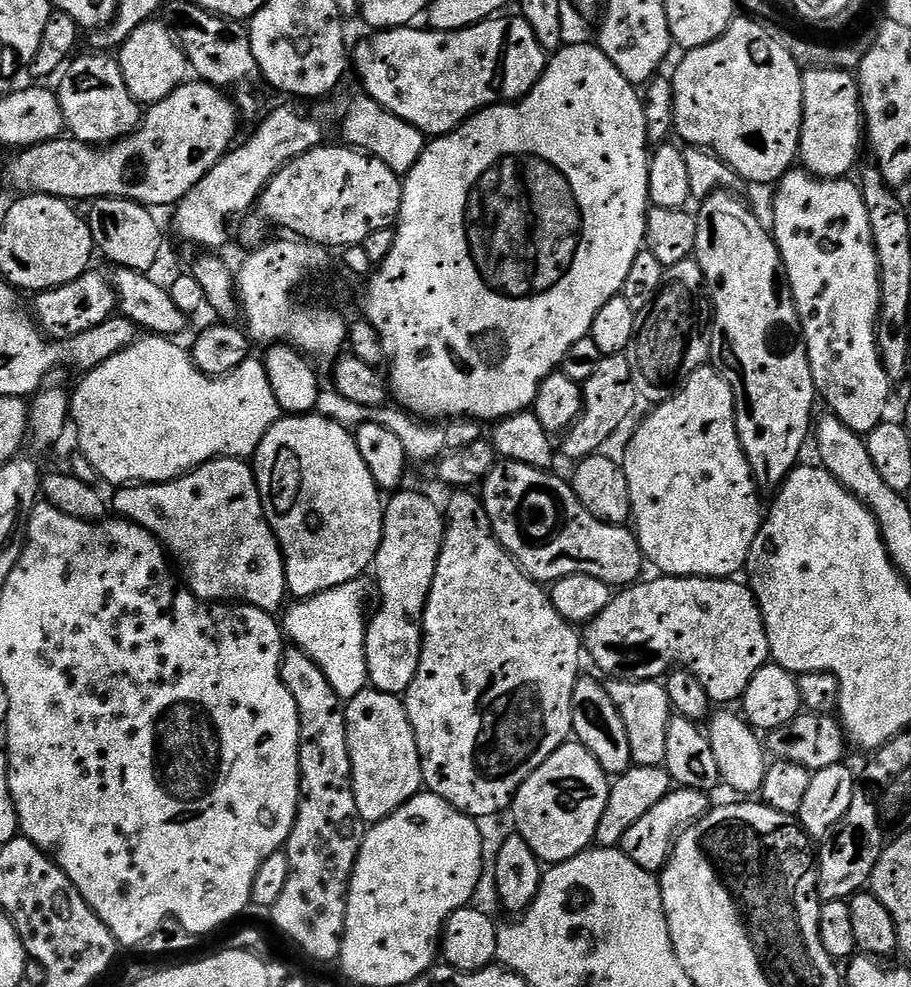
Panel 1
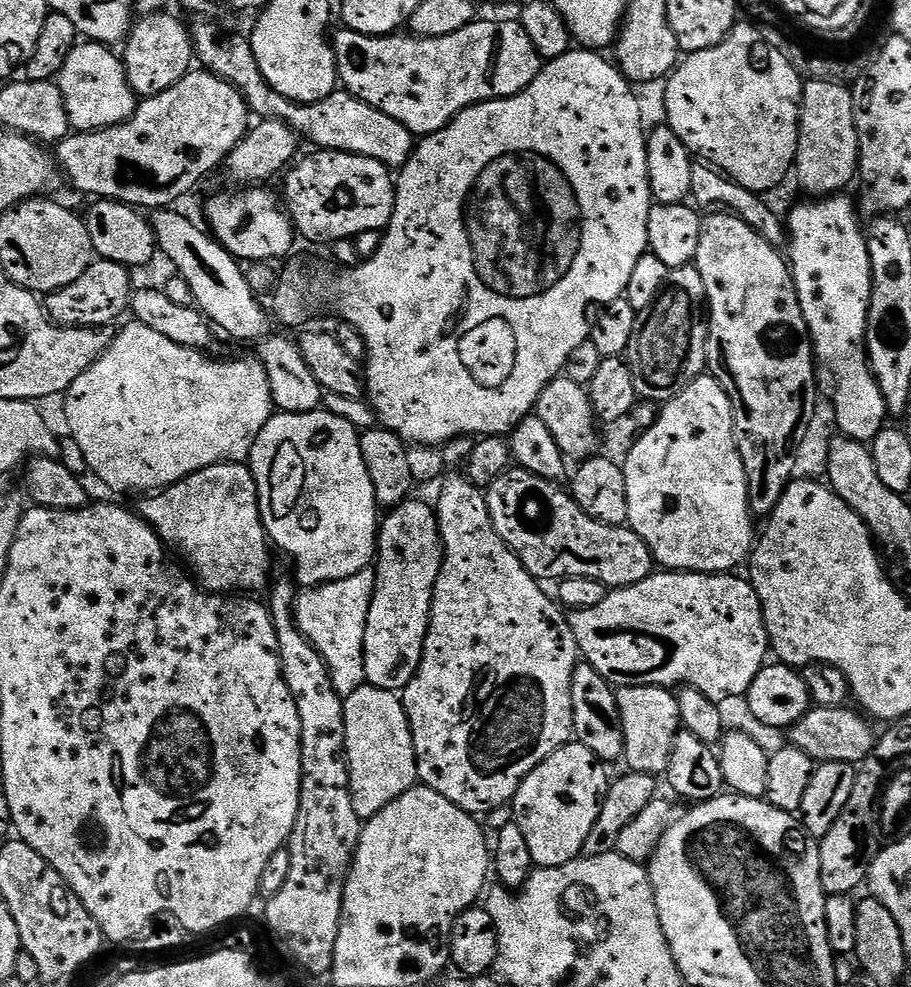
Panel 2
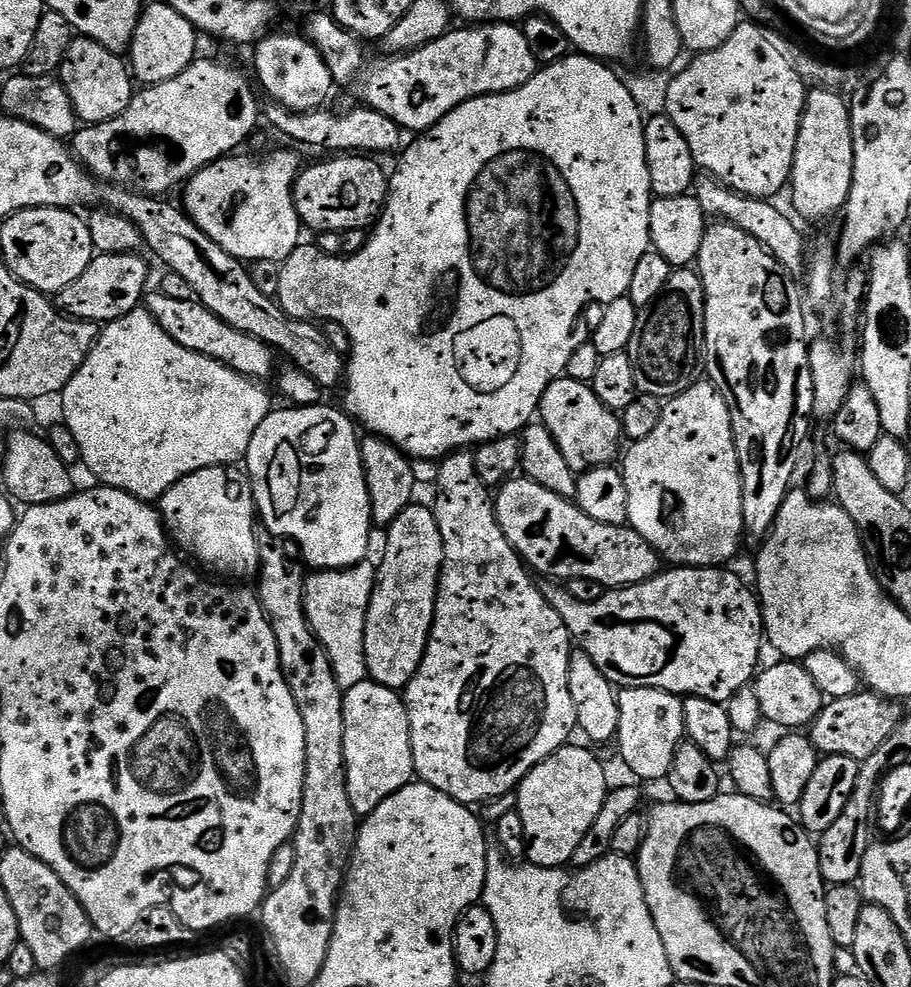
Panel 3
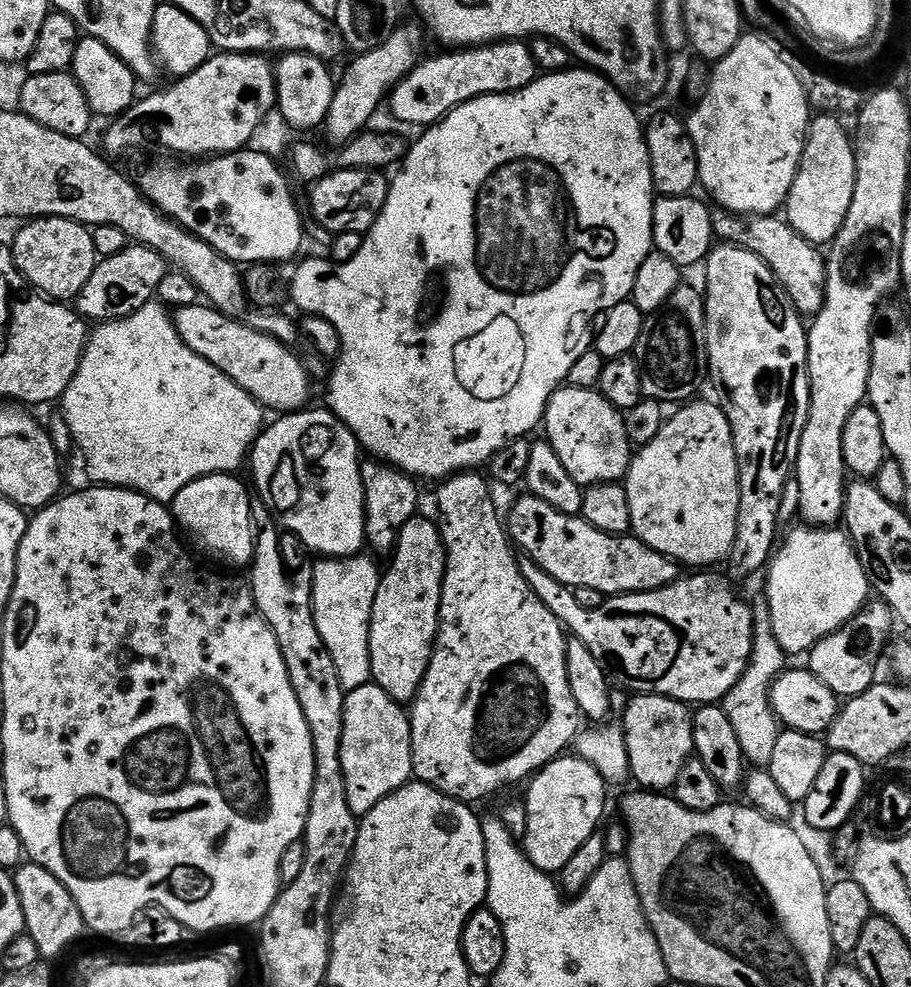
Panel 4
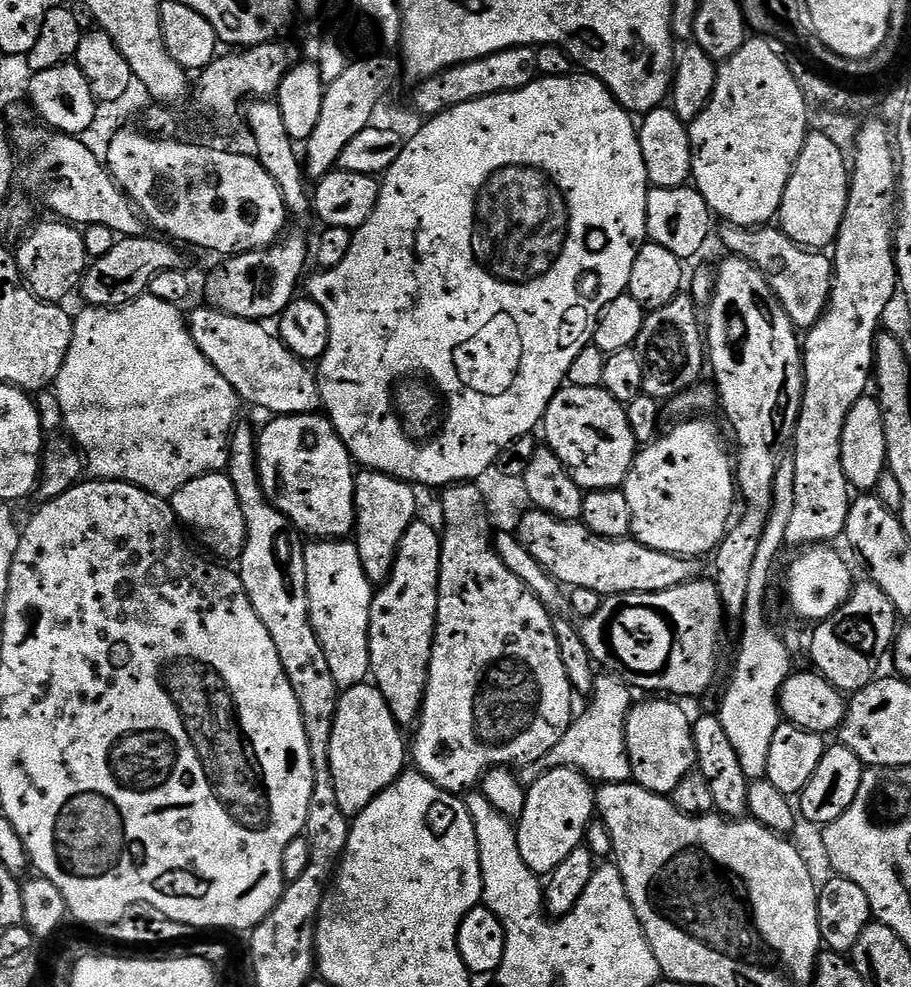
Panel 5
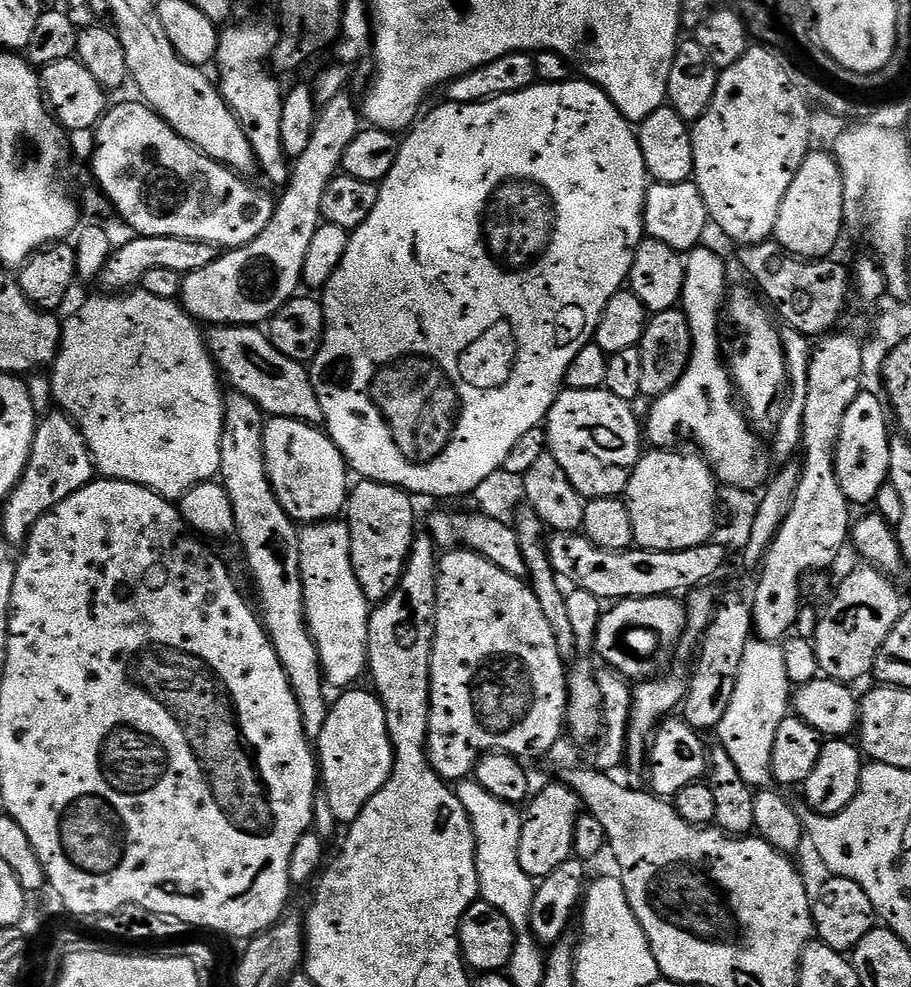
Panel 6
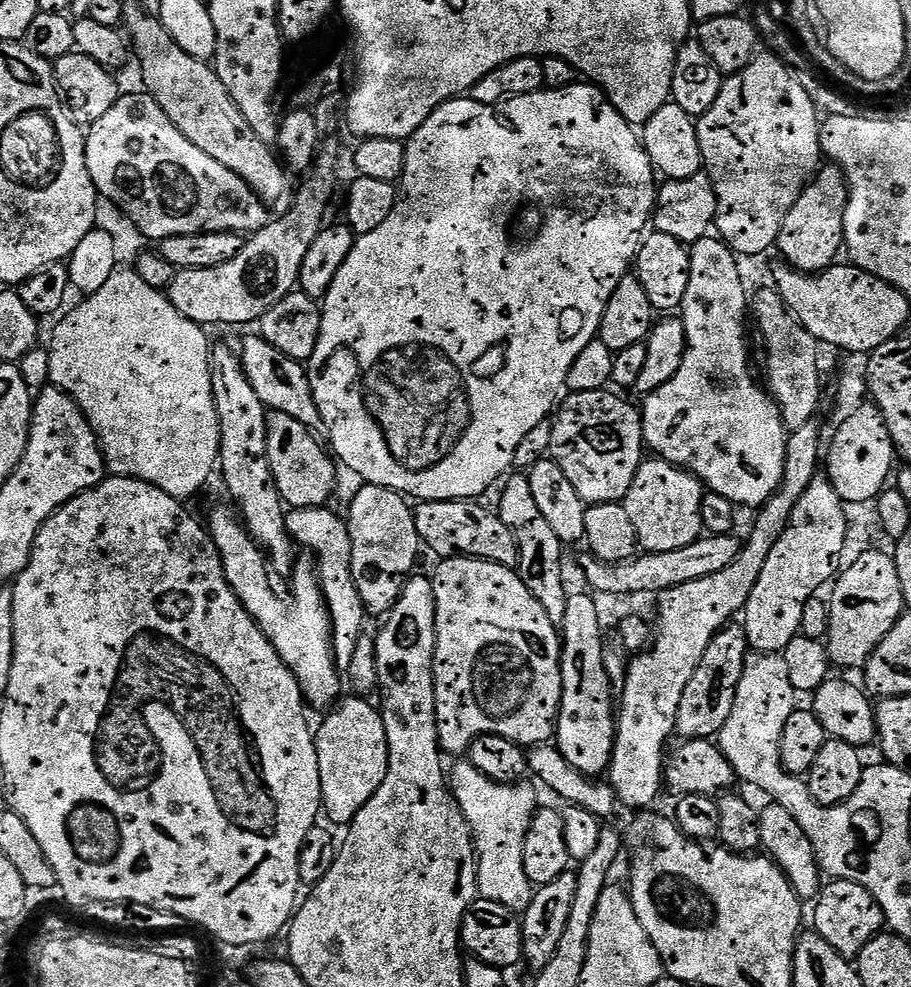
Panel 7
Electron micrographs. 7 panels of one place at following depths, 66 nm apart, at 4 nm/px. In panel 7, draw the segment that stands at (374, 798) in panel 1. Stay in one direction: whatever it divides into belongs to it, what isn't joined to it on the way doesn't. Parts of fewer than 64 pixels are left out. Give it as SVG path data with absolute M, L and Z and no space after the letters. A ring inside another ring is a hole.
M364 698L345 699L339 706L333 707L327 713L328 716L320 724L320 729L315 729L316 753L318 754L318 770L320 771L320 802L323 815L328 815L327 823L332 826L341 824L347 826L352 823L358 810L374 798L378 786L386 778L388 769L388 743L386 742L386 726L384 718L379 707L367 704L368 700Z

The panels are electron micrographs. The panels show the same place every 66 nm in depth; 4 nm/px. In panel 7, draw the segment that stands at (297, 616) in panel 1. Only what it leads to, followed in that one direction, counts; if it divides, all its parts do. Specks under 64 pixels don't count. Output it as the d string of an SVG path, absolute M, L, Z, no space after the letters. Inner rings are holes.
M328 506L291 509L286 515L286 526L293 540L311 553L318 565L320 588L324 592L324 600L328 604L328 613L332 619L332 653L336 655L337 668L347 670L359 638L366 631L366 613L362 598L358 594L358 586L354 586L348 521L341 513L339 516L330 509Z

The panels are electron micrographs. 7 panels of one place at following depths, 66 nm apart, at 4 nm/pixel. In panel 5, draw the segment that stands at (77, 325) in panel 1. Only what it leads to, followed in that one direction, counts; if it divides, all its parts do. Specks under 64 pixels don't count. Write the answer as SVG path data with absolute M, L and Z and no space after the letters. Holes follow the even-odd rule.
M145 234L117 239L116 245L109 252L95 257L89 263L78 289L79 295L84 295L85 305L98 308L120 308L123 304L128 304L131 300L145 295L154 274L162 274L162 270L185 267L184 256L176 249L179 247L175 243L164 238L151 240L150 236Z

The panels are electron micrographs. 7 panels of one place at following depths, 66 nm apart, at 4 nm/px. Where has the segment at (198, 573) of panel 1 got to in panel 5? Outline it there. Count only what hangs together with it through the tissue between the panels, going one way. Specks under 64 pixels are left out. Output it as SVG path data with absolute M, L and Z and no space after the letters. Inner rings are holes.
M207 472L204 476L186 482L186 486L173 494L170 503L176 512L177 521L193 537L196 535L209 548L209 553L217 552L225 556L220 557L225 561L232 560L228 562L239 561L246 542L246 518L242 518L242 506L238 506L238 490L234 490L234 482L230 482L224 472Z

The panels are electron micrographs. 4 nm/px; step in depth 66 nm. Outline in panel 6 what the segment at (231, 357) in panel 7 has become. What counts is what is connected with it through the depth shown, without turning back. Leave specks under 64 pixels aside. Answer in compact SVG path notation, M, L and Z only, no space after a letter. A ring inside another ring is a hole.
M229 391L224 398L224 430L220 443L219 483L228 492L234 516L236 518L235 535L240 536L240 544L248 558L248 568L252 571L252 580L256 583L256 592L260 595L260 608L264 631L267 632L282 666L286 670L288 680L292 684L294 696L298 702L298 710L302 714L304 733L309 741L319 741L322 728L328 721L330 696L324 693L326 681L324 667L320 665L318 646L312 641L312 631L308 628L308 618L304 614L304 583L300 569L300 534L297 521L286 514L286 510L278 502L272 489L272 483L266 470L266 454L264 453L265 409L256 405L256 400L242 392Z

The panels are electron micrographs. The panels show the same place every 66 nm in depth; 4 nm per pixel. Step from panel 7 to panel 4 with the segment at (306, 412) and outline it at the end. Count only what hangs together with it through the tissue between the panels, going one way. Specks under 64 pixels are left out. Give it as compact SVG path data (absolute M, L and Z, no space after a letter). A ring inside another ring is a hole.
M204 302L175 309L174 323L182 342L186 342L194 354L222 370L222 374L242 386L242 390L246 390L246 394L253 396L265 409L273 408L276 414L287 414L307 405L304 403L312 392L313 381L305 361L299 360L289 345L251 328L243 319L222 314Z

